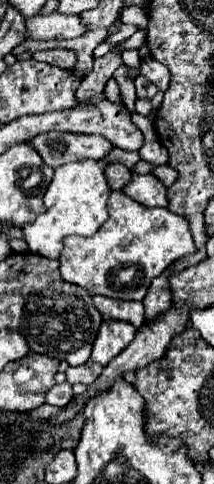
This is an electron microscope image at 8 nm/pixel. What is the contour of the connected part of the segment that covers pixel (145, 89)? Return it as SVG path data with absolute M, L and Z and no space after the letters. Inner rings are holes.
M138 75L136 79L134 79L134 85L136 85L136 95L140 97L140 99L152 99L154 95L156 95L156 87L154 87L154 83L150 83L146 77L142 77L142 75Z

